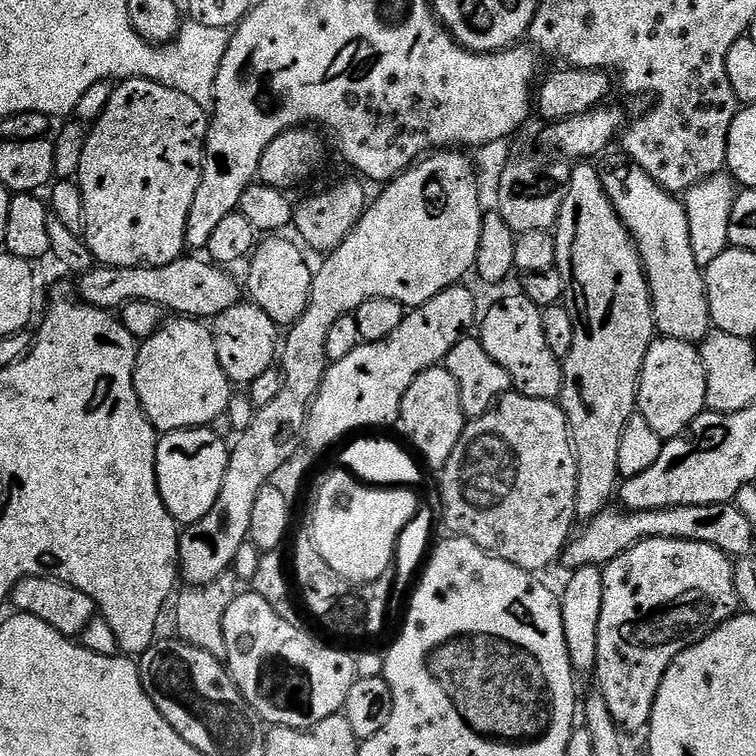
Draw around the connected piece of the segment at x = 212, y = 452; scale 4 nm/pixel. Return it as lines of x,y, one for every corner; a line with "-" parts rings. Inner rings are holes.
211,427
183,428
165,432
156,441
156,481
166,510
177,525
196,524
218,502
218,490
222,490
222,478
226,474
230,444
225,437

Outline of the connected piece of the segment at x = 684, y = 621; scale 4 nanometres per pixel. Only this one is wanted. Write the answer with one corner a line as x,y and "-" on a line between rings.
674,538
641,540
640,543
635,544
630,550
626,550
618,558
614,558
608,564
603,565
602,618
598,618
598,658
596,659
594,677
596,676
595,687
602,698
606,700
609,712
613,715
613,720
619,729
625,733
640,731
643,733
652,723
652,711
654,710
654,702
658,698
658,690
662,686
662,678
666,674
668,667
674,662
674,658
678,658
678,654
686,651
691,644
697,644
699,640
709,636
720,624
725,624
728,619
737,615
740,608
740,599
734,586
733,567
733,561
728,555
714,546
703,544
702,542
675,540

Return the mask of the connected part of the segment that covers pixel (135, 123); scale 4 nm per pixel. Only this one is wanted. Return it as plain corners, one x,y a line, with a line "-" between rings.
121,80
112,89
112,97
104,112
91,125
88,141
82,150
82,166
78,173
78,183
82,202
84,203
84,241
92,251
93,261
97,265
110,266
166,266
185,255
186,218
190,214
190,205
194,202
194,190
198,190
198,182
202,182
202,166
204,165
204,143
208,133
209,113
198,102
186,98
178,90
170,90
170,86
162,86
153,80

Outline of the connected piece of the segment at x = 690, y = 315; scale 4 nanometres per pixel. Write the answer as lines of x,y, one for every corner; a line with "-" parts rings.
627,158
619,159
605,162
604,168
599,169
600,181
612,209
620,217
621,224
632,238
636,253
640,255
644,277
648,279
648,294
652,297
652,319
656,322
657,333
661,337
669,336
687,344
699,345
712,328
712,319
704,293
704,273
698,262
694,262
694,250
690,246
690,222
683,203
673,193
658,186
658,182
654,182
642,166
633,164

